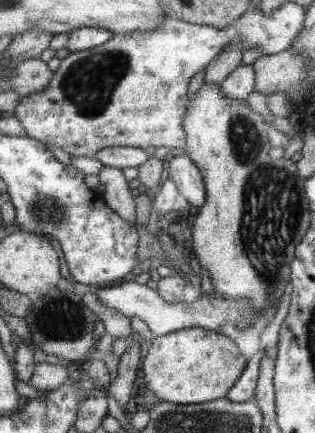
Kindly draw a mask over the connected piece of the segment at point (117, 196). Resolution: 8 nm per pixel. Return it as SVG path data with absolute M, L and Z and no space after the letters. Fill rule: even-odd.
M103 165L99 172L100 183L104 184L103 203L126 220L130 226L137 224L135 192L128 187L128 181L120 169Z

